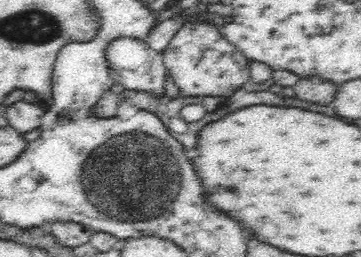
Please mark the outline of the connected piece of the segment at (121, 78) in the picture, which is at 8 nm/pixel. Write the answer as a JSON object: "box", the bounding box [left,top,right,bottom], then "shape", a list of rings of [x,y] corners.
{"box":[105,37,167,92],"shape":[[[119,37],[113,39],[105,50],[110,76],[113,83],[122,84],[127,89],[163,92],[167,72],[164,53],[151,47],[147,37]]]}

